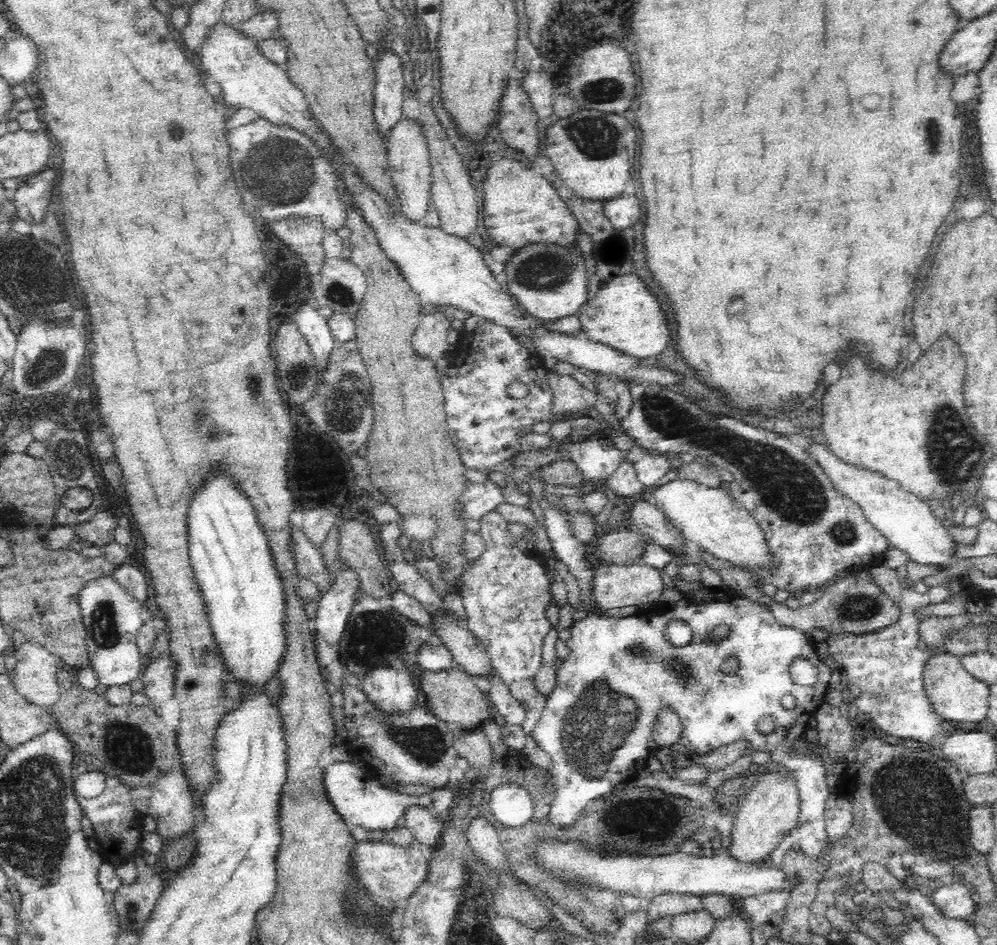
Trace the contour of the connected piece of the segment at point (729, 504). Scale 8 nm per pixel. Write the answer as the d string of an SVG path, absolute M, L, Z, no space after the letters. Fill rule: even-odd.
M678 477L676 480L662 482L660 486L650 486L646 494L662 510L668 522L681 532L688 544L695 544L703 552L710 553L713 557L730 561L736 565L752 571L752 566L760 565L764 562L765 545L764 533L760 530L758 523L750 513L737 501L732 498L729 492L726 492L722 486L711 487L704 485L696 479Z

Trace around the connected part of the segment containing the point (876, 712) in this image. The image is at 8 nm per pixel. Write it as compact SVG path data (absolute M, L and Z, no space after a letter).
M949 582L928 588L928 596L922 596L914 589L904 590L904 614L891 626L862 635L830 632L826 636L830 656L840 664L848 681L862 689L862 694L855 700L861 716L869 717L886 733L933 744L934 736L940 732L941 719L933 711L923 686L923 666L931 654L916 649L920 637L916 610L933 602L946 602L952 593Z

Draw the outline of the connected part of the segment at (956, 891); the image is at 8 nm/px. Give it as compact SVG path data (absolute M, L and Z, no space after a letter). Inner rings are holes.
M965 882L946 884L935 889L933 903L949 918L971 920L976 910L975 895Z

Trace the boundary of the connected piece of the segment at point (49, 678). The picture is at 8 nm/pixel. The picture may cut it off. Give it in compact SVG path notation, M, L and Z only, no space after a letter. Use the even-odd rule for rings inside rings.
M28 641L11 647L9 653L17 659L11 673L17 693L37 705L52 707L61 696L57 675L59 659L44 646Z

